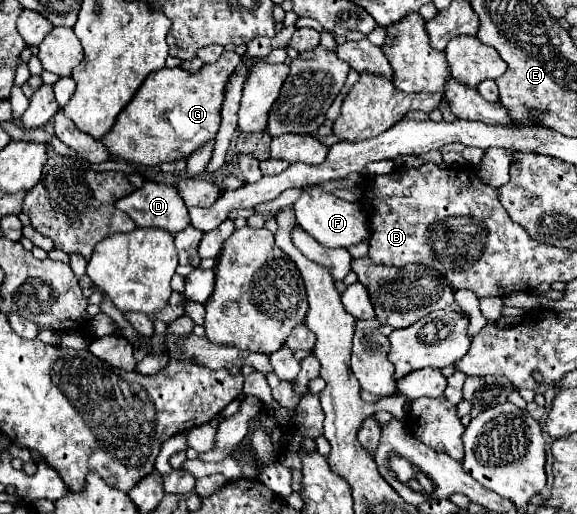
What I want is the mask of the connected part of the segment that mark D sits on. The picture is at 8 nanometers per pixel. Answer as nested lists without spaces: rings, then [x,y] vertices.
[[[146,181],[114,205],[128,213],[138,227],[160,227],[178,233],[188,225],[186,203],[172,185]]]

